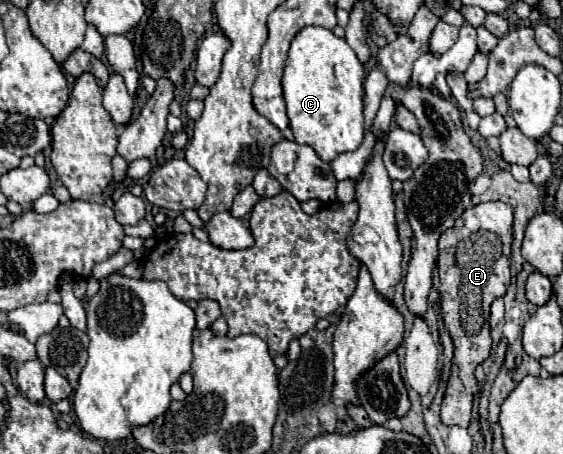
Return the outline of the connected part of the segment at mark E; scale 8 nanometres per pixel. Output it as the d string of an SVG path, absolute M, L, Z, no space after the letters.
M501 201L479 203L465 209L451 229L439 237L439 279L441 279L441 317L455 345L453 369L441 403L441 421L445 425L469 427L473 395L479 391L475 369L491 351L489 307L493 299L505 295L511 281L511 241L513 211Z

